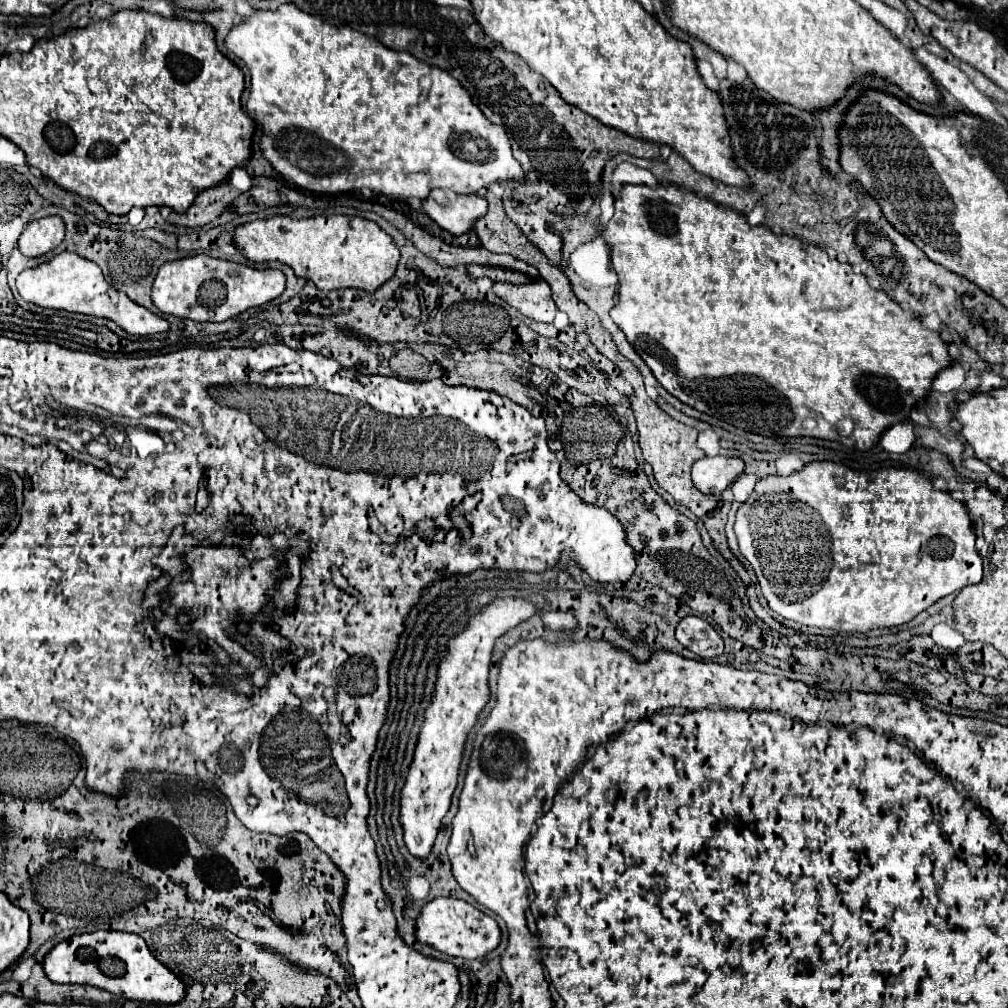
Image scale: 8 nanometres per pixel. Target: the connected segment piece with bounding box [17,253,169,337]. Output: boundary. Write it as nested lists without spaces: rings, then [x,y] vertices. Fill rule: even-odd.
[[[59,253],[51,261],[35,269],[23,271],[17,277],[17,291],[25,301],[35,303],[39,307],[63,309],[71,313],[111,319],[129,335],[145,337],[145,335],[155,335],[169,329],[169,323],[163,317],[147,311],[145,307],[139,307],[135,301],[131,301],[127,295],[119,291],[109,291],[101,269],[93,261],[87,261],[75,253]]]

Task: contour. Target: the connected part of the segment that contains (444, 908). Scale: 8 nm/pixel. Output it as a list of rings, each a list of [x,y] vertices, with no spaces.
[[[437,897],[429,901],[427,905],[423,905],[423,911],[415,921],[415,927],[417,927],[415,937],[419,943],[425,943],[435,951],[461,957],[461,959],[483,957],[489,951],[493,951],[501,941],[501,931],[497,921],[461,899]]]

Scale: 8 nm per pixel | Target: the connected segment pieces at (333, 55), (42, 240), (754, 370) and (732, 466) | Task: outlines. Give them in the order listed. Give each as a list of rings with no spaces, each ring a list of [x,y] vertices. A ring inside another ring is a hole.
[[[293,3],[281,5],[277,11],[255,11],[253,17],[247,17],[243,25],[229,31],[225,45],[231,53],[235,53],[251,73],[251,93],[247,99],[247,113],[249,117],[261,127],[261,151],[267,157],[267,161],[273,165],[273,169],[287,181],[301,189],[313,191],[313,193],[351,193],[361,189],[371,189],[375,193],[387,195],[387,197],[405,197],[405,199],[419,199],[423,201],[431,189],[447,189],[459,195],[473,195],[479,189],[487,189],[489,185],[497,181],[517,181],[525,183],[523,169],[519,161],[511,153],[511,143],[507,139],[507,133],[503,127],[493,125],[481,111],[475,107],[471,95],[467,95],[467,89],[455,81],[447,71],[435,65],[427,65],[413,57],[407,51],[393,51],[381,45],[375,37],[369,37],[365,33],[359,33],[355,29],[339,29],[335,25],[329,25],[321,21],[319,17],[311,17]]]
[[[43,217],[37,221],[31,221],[25,231],[19,237],[19,251],[25,257],[39,257],[55,247],[65,237],[65,225],[59,217]]]
[[[623,185],[621,199],[615,201],[615,215],[603,229],[605,241],[611,245],[611,265],[619,275],[619,303],[611,309],[611,319],[625,333],[627,341],[635,347],[641,359],[649,365],[657,381],[679,401],[723,419],[733,427],[763,435],[763,437],[819,437],[841,441],[847,447],[855,447],[859,451],[869,451],[879,443],[879,437],[885,429],[895,423],[903,423],[909,419],[909,413],[915,405],[925,403],[931,383],[941,369],[953,365],[949,357],[947,343],[941,339],[939,331],[931,331],[923,327],[921,319],[913,315],[913,311],[901,309],[893,299],[889,299],[881,289],[869,287],[865,275],[857,273],[849,267],[849,263],[841,263],[831,259],[827,251],[805,243],[801,239],[793,239],[789,235],[773,233],[769,227],[751,227],[747,217],[733,211],[723,209],[721,205],[701,199],[695,193],[683,191],[675,185],[659,185],[651,189],[647,185]],[[811,421],[809,427],[805,423]]]
[[[703,457],[693,463],[691,477],[701,493],[721,495],[745,469],[745,463],[737,457]]]

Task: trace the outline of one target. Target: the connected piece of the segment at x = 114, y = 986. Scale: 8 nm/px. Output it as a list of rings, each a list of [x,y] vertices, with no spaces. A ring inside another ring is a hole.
[[[95,931],[87,935],[75,935],[57,943],[43,959],[45,975],[55,983],[77,983],[77,985],[93,985],[105,989],[115,995],[125,995],[127,999],[139,1001],[161,1001],[161,1003],[177,1003],[185,997],[185,985],[179,977],[175,977],[165,965],[161,965],[145,941],[135,933],[123,931]],[[125,963],[125,973],[117,973],[111,965]]]

